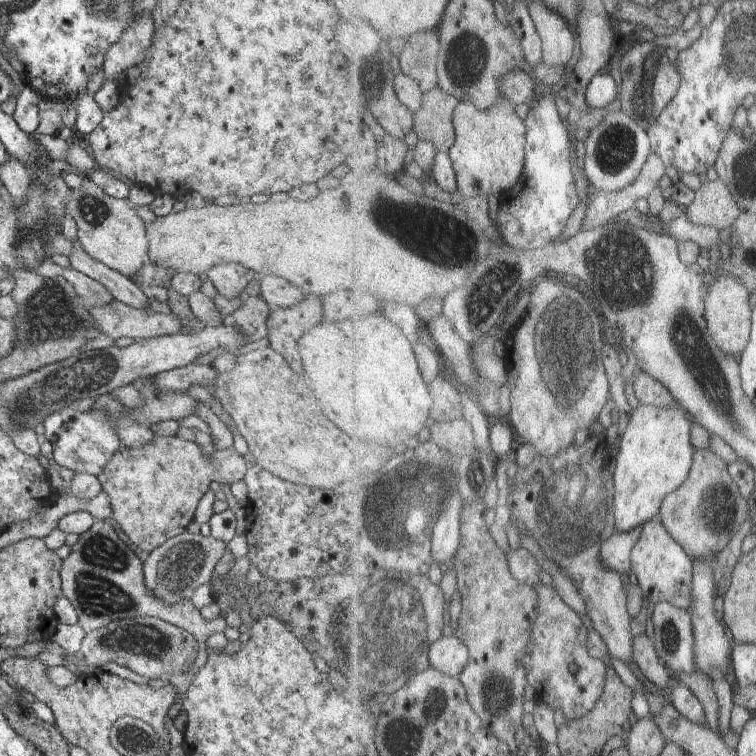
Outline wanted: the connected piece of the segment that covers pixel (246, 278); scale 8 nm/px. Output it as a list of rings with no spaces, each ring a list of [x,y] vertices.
[[[222,263],[205,273],[217,292],[228,299],[244,295],[246,284],[256,278],[253,270],[236,263]]]

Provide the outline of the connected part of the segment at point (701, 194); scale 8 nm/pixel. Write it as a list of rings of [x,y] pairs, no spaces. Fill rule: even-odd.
[[[722,178],[710,181],[703,185],[697,192],[694,202],[688,206],[689,219],[697,225],[716,227],[722,231],[732,228],[743,214],[743,208],[737,201],[731,185]]]

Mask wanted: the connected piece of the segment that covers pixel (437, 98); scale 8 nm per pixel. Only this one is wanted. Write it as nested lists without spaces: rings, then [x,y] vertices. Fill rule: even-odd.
[[[440,86],[433,91],[425,93],[425,100],[416,115],[415,132],[422,141],[432,141],[438,146],[440,152],[450,153],[458,139],[457,124],[455,123],[455,112],[462,101],[453,94],[442,90]]]

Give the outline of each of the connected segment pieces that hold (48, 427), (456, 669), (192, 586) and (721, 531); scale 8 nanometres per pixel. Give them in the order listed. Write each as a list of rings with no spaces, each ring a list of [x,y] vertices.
[[[67,406],[61,411],[48,415],[43,420],[45,440],[53,446],[54,460],[58,466],[68,468],[75,474],[90,473],[98,476],[109,460],[122,447],[119,436],[115,433],[116,422],[101,410],[90,409],[84,412]]]
[[[457,634],[442,637],[431,647],[432,666],[453,677],[460,677],[471,660],[471,648]]]
[[[184,532],[168,539],[164,544],[150,552],[143,562],[143,575],[147,589],[164,604],[176,604],[180,600],[189,599],[194,590],[202,584],[213,583],[212,572],[218,560],[224,556],[227,544],[216,540],[212,535],[202,536],[200,533]]]
[[[712,448],[696,449],[695,466],[690,478],[676,492],[668,496],[662,507],[659,519],[696,561],[714,559],[717,554],[724,552],[732,544],[736,534],[742,530],[742,526],[748,522],[748,518],[752,516],[750,501],[742,492],[735,476],[732,476],[729,465],[730,462]]]

